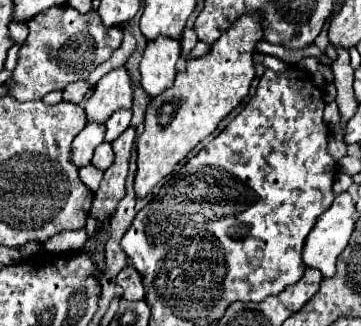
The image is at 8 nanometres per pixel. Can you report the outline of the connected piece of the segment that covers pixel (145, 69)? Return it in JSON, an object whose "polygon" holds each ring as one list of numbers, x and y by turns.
{"polygon":[[160,36,146,46,140,60,140,86,148,96,158,96,172,86,176,76,176,60,180,58,180,42]]}

